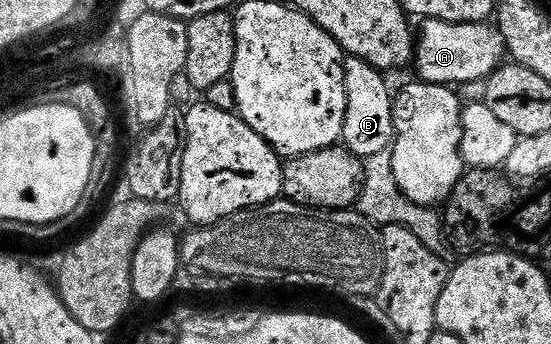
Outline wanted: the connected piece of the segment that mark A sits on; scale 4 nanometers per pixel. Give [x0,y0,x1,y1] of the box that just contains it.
[414,20,506,86]

